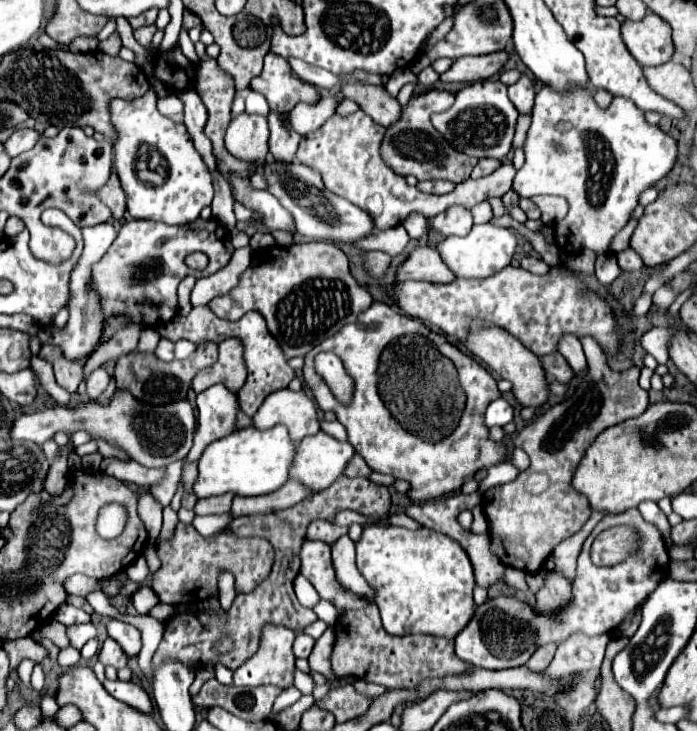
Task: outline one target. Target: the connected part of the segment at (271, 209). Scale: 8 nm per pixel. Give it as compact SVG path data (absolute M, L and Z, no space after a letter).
M232 177L232 193L234 197L252 207L254 215L262 215L264 217L264 227L268 231L274 229L286 229L294 233L294 223L290 219L290 213L284 211L284 207L278 203L278 199L274 199L274 195L270 195L268 191L254 191L248 185L248 179L238 179Z

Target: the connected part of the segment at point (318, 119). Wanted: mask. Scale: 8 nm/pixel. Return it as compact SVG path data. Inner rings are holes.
M322 93L316 103L298 103L290 111L290 123L300 135L304 135L318 129L326 119L330 119L334 115L334 107L334 99L328 93Z

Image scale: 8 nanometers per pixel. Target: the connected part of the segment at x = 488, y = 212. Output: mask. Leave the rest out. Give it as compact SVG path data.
M486 201L474 205L474 207L472 207L472 213L474 213L474 221L476 221L476 223L486 223L486 221L492 221L492 219L494 219L492 209L490 209L490 205L488 205Z

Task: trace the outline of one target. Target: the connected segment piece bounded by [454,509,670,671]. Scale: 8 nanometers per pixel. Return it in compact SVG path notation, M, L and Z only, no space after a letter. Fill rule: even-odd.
M630 509L618 515L606 515L582 545L576 575L572 581L572 599L564 607L556 609L552 615L542 615L538 609L516 597L500 595L488 599L486 603L476 607L474 617L456 635L454 651L462 661L472 663L474 667L496 671L526 665L526 661L538 647L546 643L562 643L574 633L584 633L590 637L612 633L632 611L640 609L644 601L654 593L654 589L666 579L668 565L668 549L658 527L654 523L648 523L638 509ZM614 525L632 525L642 531L642 555L638 555L638 559L630 559L630 563L618 563L618 567L596 567L590 561L590 545L594 541L594 535Z

